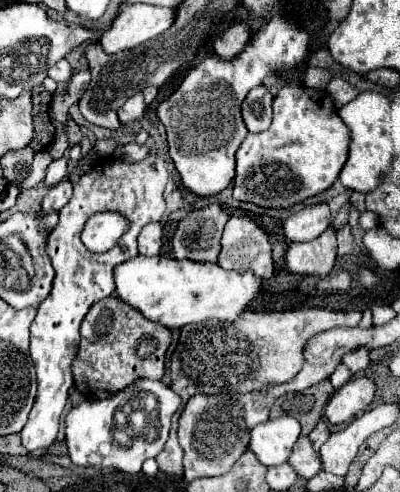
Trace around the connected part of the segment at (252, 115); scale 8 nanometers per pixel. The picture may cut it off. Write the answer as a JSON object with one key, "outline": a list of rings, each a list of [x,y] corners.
{"outline":[[[266,86],[254,88],[242,106],[242,116],[250,132],[262,132],[272,122],[272,102],[274,96]]]}

